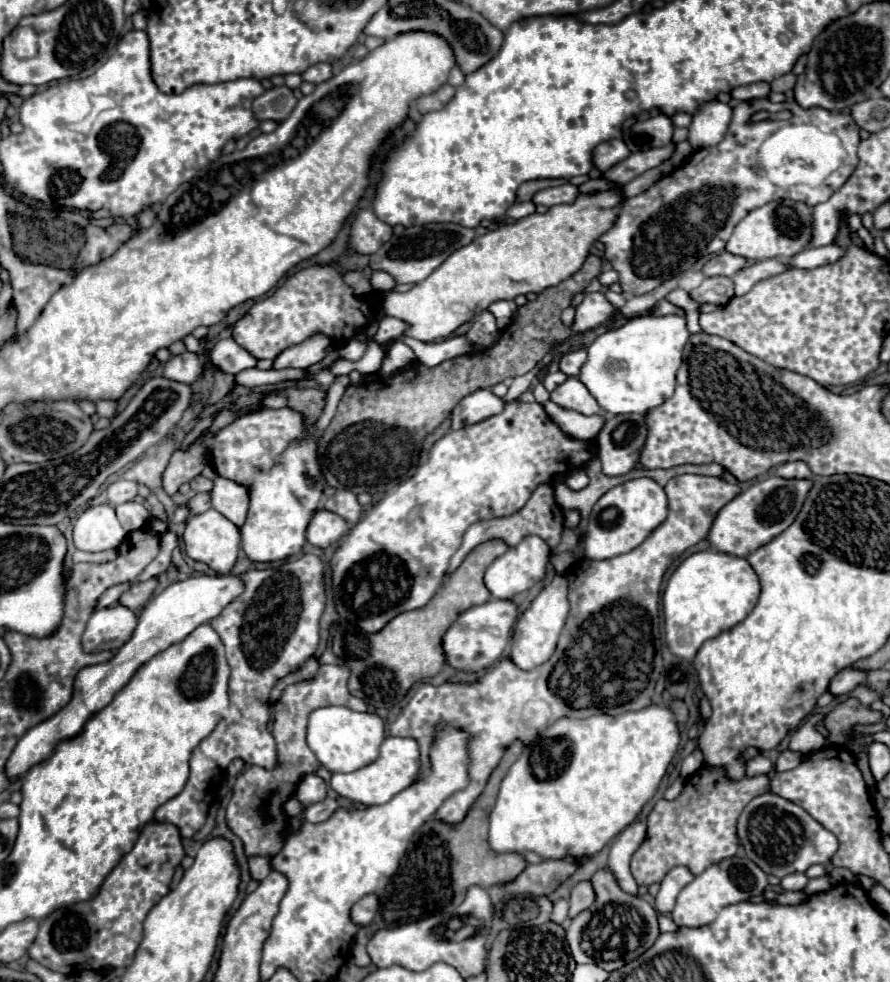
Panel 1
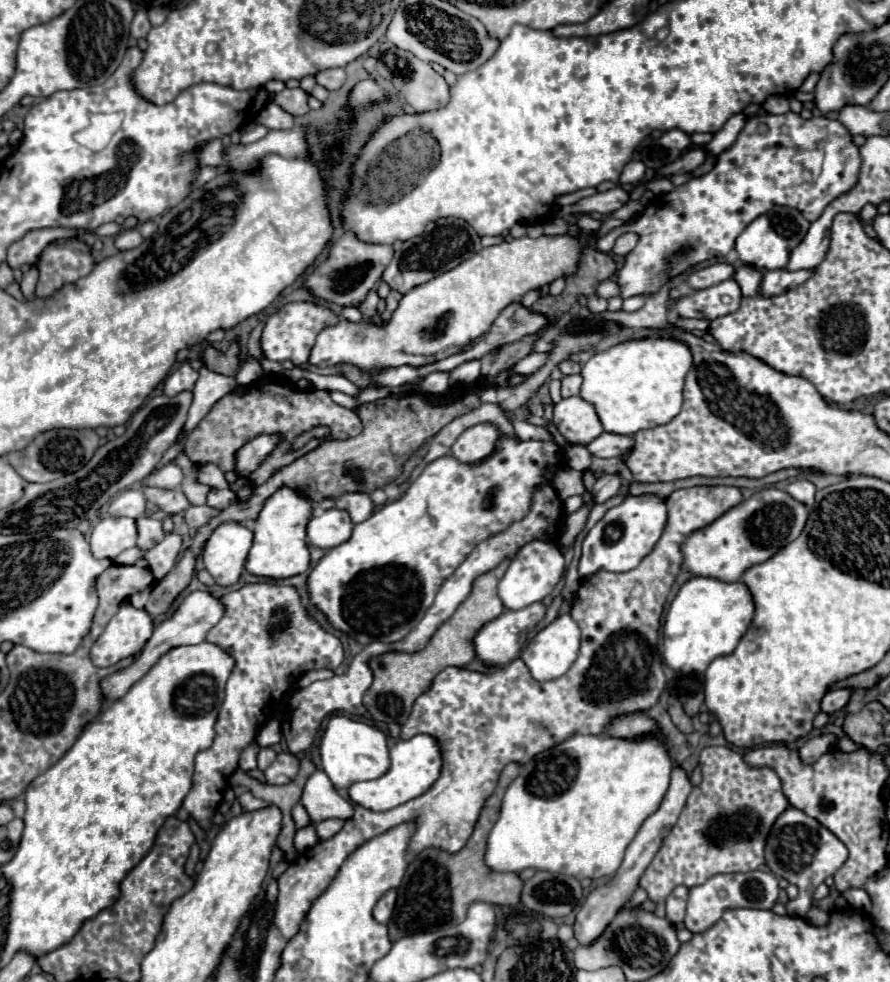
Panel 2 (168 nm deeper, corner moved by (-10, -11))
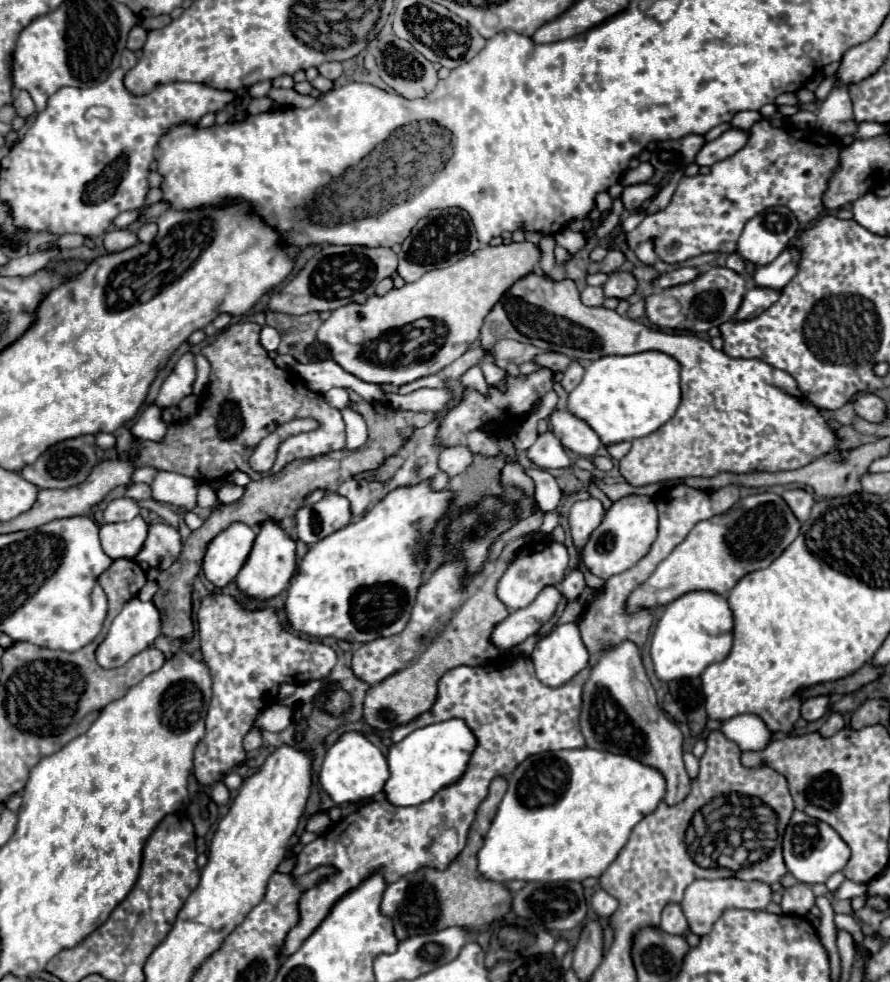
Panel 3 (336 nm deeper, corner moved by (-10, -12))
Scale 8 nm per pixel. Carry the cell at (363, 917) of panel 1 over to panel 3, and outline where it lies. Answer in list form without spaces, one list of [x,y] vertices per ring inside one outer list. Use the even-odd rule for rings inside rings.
[[[400,878],[398,882],[394,884],[388,884],[386,892],[384,892],[384,898],[382,898],[382,904],[380,904],[380,912],[384,916],[392,916],[398,908],[398,904],[402,902],[404,894],[406,894],[406,878]]]

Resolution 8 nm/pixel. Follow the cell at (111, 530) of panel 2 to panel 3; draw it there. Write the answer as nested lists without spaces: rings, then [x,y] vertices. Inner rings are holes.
[[[142,516],[128,522],[114,522],[100,526],[100,542],[104,552],[112,558],[134,558],[148,536],[148,524]]]

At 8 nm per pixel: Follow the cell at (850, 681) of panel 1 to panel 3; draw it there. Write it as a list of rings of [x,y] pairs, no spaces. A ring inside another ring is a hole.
[[[816,696],[816,698],[808,698],[804,704],[802,704],[802,718],[806,718],[808,722],[812,720],[818,720],[826,714],[830,706],[830,698],[828,696]]]

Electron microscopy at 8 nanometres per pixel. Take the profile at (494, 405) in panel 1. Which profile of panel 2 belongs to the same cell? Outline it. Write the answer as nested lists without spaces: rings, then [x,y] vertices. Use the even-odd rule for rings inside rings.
[[[490,423],[474,425],[466,429],[456,443],[452,445],[452,457],[460,463],[476,463],[478,459],[484,459],[492,453],[494,445],[498,441],[498,431]]]

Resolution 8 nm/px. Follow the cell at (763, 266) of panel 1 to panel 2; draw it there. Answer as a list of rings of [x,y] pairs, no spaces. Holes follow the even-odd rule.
[[[740,265],[740,267],[736,267],[732,277],[742,287],[744,297],[754,297],[758,293],[760,279],[762,279],[762,273],[758,269],[754,269],[750,265]]]

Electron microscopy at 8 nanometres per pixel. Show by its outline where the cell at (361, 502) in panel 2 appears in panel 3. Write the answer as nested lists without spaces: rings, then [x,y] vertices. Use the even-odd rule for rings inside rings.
[[[352,478],[352,480],[344,482],[344,484],[338,488],[338,494],[348,498],[350,510],[352,510],[354,516],[364,514],[366,508],[370,506],[370,500],[372,500],[368,482],[366,482],[366,480],[360,480],[360,478]]]

